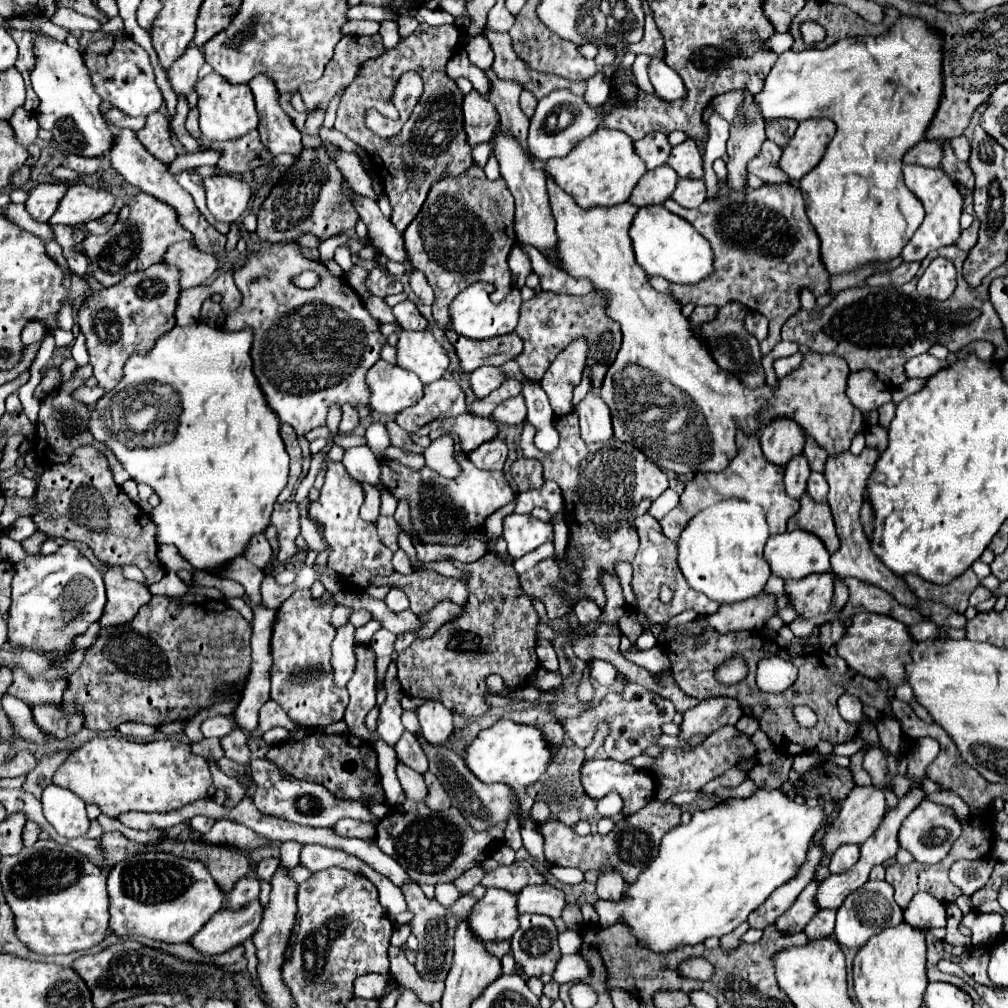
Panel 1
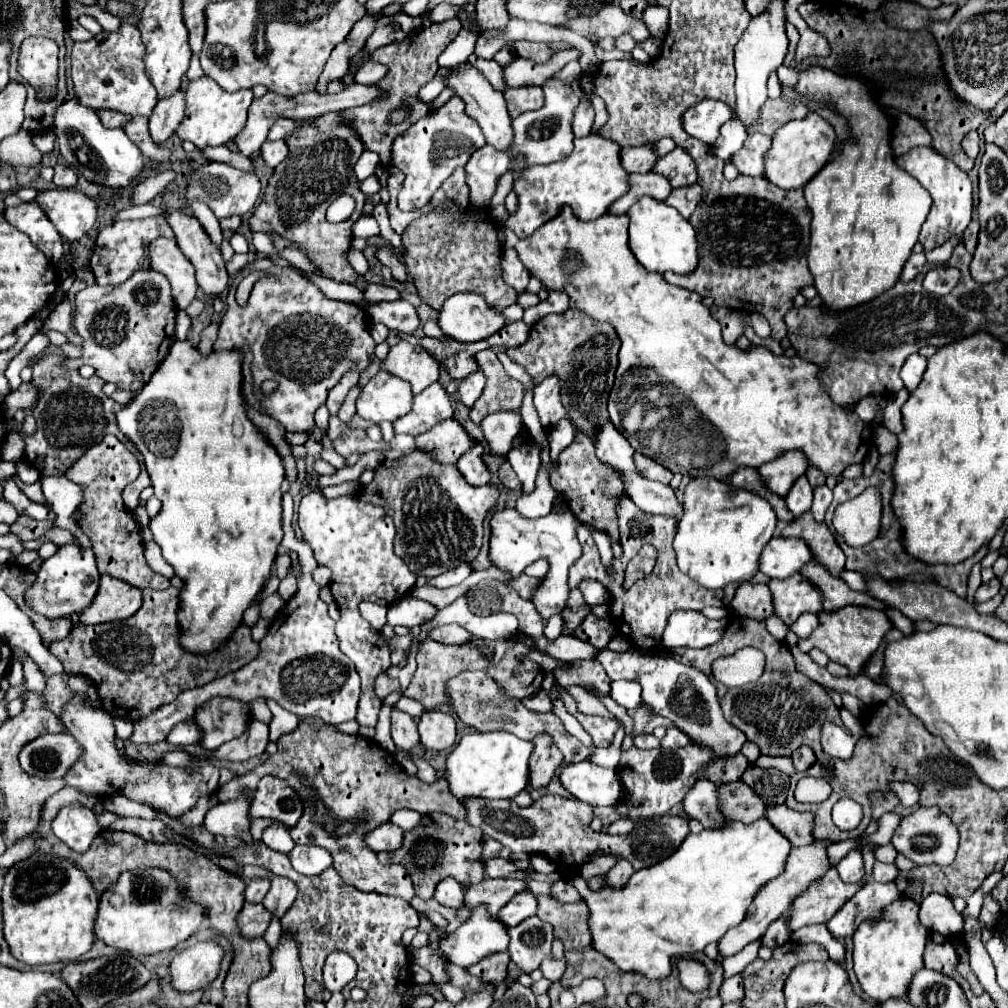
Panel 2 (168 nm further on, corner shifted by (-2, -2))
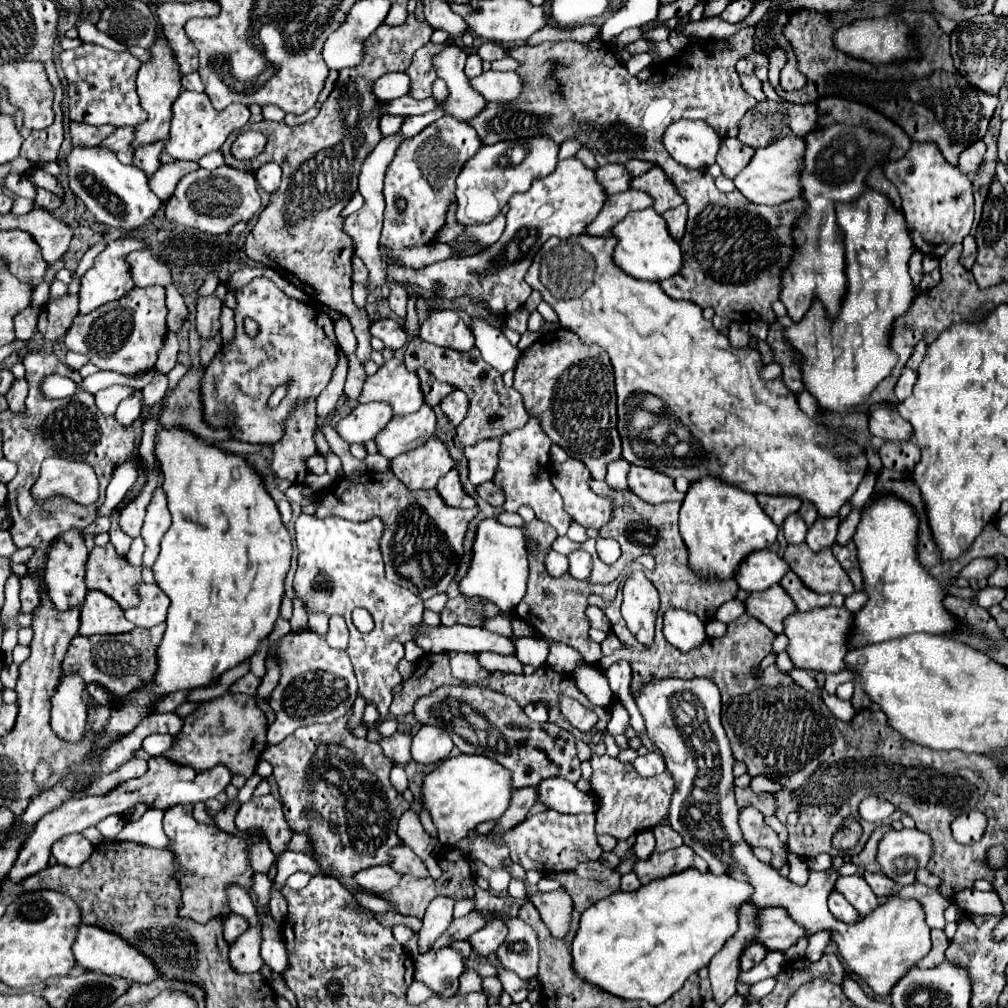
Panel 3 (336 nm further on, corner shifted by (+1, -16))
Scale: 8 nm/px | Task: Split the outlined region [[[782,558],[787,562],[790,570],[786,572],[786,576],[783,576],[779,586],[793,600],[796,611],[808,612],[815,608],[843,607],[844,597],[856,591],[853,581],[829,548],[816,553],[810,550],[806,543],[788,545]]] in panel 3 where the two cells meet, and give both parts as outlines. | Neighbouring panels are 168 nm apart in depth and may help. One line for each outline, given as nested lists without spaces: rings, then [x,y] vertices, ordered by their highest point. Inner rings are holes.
[[[806,543],[788,545],[782,558],[804,587],[818,594],[838,593],[846,597],[856,591],[853,581],[829,548],[816,553]]]
[[[791,569],[786,572],[786,576],[783,576],[779,586],[793,600],[796,611],[808,612],[815,608],[843,607],[844,596],[838,593],[818,594],[804,587],[801,579]]]

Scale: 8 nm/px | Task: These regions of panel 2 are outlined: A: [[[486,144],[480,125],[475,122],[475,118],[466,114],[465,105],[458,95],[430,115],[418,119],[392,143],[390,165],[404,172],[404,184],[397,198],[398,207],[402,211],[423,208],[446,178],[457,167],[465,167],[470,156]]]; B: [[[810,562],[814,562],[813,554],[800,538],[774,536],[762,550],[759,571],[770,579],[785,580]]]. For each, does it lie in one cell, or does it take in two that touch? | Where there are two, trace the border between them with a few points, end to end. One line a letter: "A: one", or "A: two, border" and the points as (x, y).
A: one
B: one

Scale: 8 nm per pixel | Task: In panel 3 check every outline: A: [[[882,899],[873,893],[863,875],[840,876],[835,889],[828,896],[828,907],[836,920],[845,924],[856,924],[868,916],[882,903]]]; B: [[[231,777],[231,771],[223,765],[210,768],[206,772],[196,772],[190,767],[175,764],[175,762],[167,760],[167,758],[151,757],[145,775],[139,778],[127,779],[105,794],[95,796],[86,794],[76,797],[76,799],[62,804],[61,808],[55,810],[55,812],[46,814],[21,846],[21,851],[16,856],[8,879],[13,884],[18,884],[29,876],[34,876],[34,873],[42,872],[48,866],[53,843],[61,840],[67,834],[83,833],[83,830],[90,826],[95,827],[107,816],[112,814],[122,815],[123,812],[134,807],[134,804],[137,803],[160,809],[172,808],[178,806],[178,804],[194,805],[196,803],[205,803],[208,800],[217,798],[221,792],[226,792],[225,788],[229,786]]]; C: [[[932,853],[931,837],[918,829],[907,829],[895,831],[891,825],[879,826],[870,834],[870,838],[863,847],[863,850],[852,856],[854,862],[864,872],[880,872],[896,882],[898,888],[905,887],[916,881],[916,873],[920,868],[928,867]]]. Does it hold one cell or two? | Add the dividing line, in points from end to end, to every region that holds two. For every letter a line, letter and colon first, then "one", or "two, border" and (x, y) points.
A: two, border (835, 890), (852, 905), (860, 918)
B: one
C: two, border (892, 830), (890, 829), (878, 841), (876, 846), (875, 860), (881, 870)

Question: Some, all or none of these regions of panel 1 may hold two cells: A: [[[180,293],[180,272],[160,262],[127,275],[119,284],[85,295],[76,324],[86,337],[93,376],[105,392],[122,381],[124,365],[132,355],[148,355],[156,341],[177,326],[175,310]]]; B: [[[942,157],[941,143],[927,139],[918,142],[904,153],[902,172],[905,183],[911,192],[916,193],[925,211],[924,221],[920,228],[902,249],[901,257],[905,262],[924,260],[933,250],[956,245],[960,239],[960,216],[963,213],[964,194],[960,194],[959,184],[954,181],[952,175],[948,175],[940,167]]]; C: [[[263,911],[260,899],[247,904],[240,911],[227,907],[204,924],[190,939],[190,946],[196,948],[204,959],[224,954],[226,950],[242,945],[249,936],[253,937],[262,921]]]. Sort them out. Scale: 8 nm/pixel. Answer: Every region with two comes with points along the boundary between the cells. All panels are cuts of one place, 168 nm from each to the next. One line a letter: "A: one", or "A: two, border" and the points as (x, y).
A: one
B: two, border (903, 163), (918, 163), (920, 165), (939, 167)
C: one

